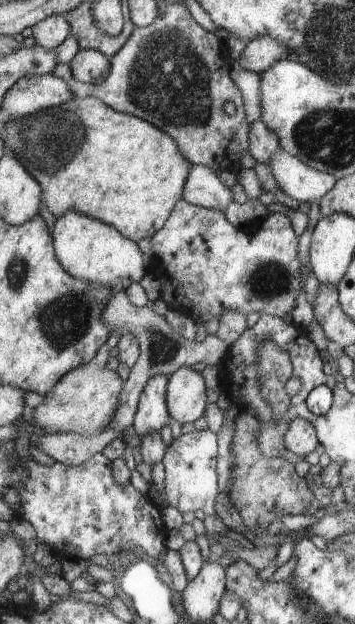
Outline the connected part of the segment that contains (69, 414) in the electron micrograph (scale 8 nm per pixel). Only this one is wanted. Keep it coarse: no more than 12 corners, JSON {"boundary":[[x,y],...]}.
{"boundary":[[89,363],[33,409],[46,435],[98,435],[125,380]]}

